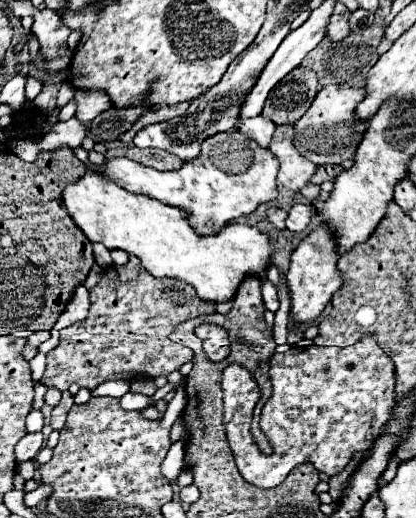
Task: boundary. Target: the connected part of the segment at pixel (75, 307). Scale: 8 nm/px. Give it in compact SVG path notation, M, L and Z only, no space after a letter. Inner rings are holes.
M83 285L77 287L77 291L75 291L71 303L69 303L69 307L65 309L65 315L61 315L61 319L57 319L55 329L61 331L63 327L69 327L69 325L73 325L77 321L83 321L87 317L89 305L91 305L91 301L89 301L89 289L83 287Z

